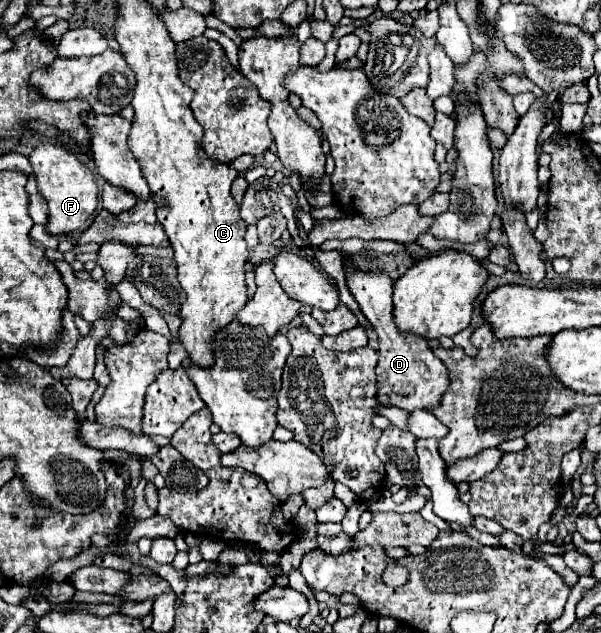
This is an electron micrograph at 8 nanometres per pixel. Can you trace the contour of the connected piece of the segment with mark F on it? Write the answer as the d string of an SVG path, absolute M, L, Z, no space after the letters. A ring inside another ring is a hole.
M41 142L29 156L29 162L33 164L35 170L37 190L47 200L49 206L47 232L53 236L65 236L81 228L97 208L99 188L93 172L65 146L51 144L51 142Z

